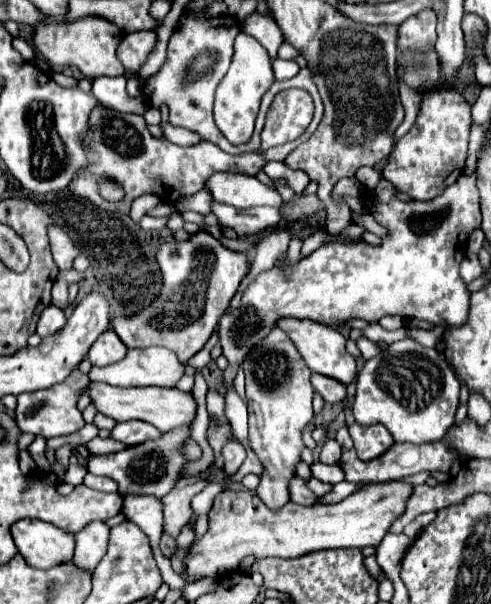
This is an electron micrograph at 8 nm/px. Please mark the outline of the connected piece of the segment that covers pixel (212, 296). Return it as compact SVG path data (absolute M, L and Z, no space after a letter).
M200 227L186 241L164 241L156 249L156 261L162 273L160 297L132 317L114 317L112 329L128 349L158 345L174 351L182 363L188 363L206 345L216 329L218 317L230 307L238 285L250 271L252 255L226 249Z

